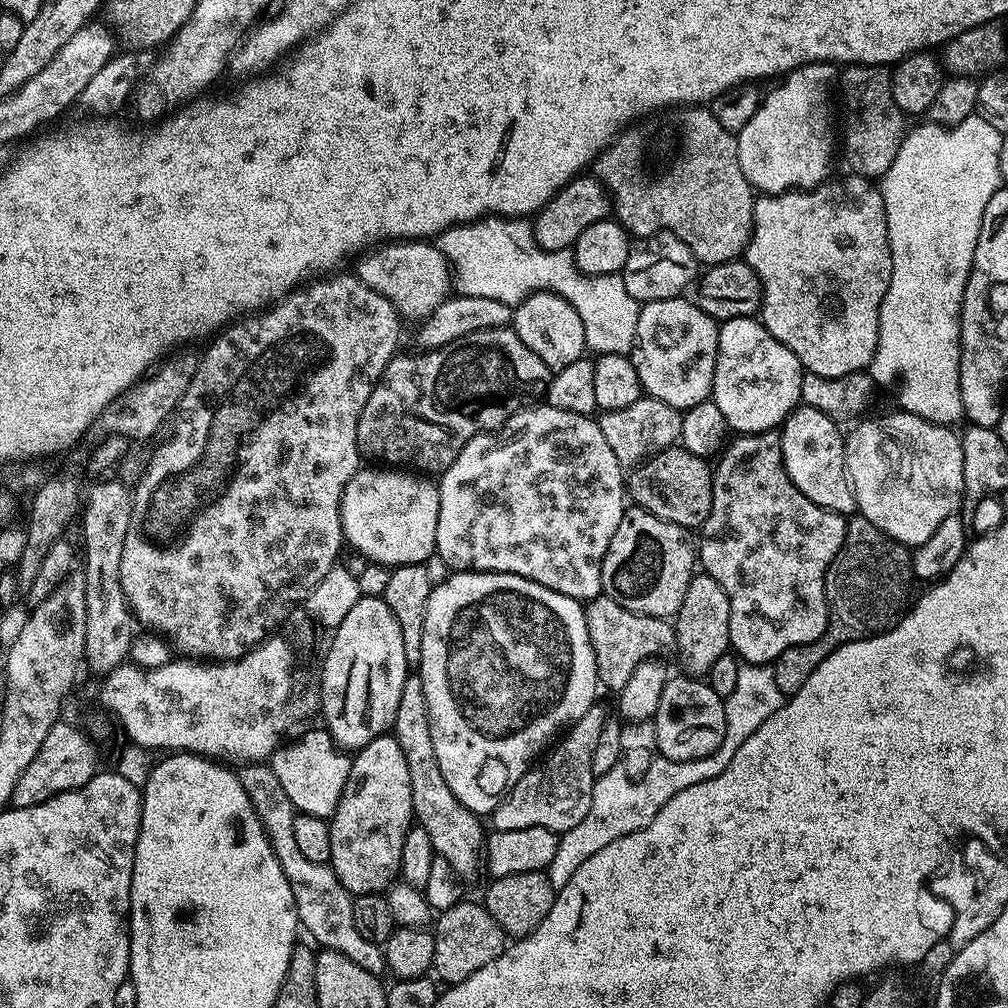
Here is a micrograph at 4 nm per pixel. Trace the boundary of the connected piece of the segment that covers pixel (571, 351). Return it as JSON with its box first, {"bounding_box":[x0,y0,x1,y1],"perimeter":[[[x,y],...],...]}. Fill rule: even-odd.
{"bounding_box":[512,292,588,370],"perimeter":[[[533,292],[521,304],[515,305],[512,313],[512,331],[542,358],[542,362],[553,370],[570,366],[570,362],[578,362],[585,355],[588,343],[586,330],[582,330],[582,318],[578,318],[578,310],[553,292]]]}

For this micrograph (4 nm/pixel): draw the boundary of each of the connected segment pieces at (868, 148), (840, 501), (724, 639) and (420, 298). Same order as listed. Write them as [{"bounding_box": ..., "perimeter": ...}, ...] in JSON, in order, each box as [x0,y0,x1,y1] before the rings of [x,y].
[{"bounding_box":[839,64,906,178],"perimeter":[[[850,64],[839,73],[839,91],[844,91],[844,108],[848,111],[848,121],[844,124],[844,156],[853,173],[857,176],[869,178],[883,178],[886,170],[890,170],[890,162],[900,149],[900,141],[906,135],[904,120],[906,114],[894,102],[894,90],[892,89],[892,72],[882,64]]]},{"bounding_box":[779,406,857,518],"perimeter":[[[798,406],[779,429],[782,456],[786,466],[786,474],[818,506],[836,512],[848,518],[857,511],[856,499],[852,493],[852,485],[848,483],[848,469],[844,467],[845,433],[840,433],[841,425],[832,420],[822,410],[814,410],[807,406]]]},{"bounding_box":[674,574,730,677],"perimeter":[[[706,574],[693,575],[682,598],[682,606],[674,617],[674,653],[680,659],[683,675],[707,677],[710,666],[718,662],[730,648],[730,602],[726,590]]]},{"bounding_box":[354,242,454,322],"perimeter":[[[388,242],[363,255],[358,263],[360,265],[354,269],[358,279],[366,286],[370,286],[370,290],[382,294],[382,298],[389,300],[401,317],[408,319],[409,316],[410,319],[416,320],[415,322],[423,321],[432,312],[438,310],[438,306],[444,300],[449,299],[454,288],[449,260],[440,253],[439,247],[432,242]]]}]

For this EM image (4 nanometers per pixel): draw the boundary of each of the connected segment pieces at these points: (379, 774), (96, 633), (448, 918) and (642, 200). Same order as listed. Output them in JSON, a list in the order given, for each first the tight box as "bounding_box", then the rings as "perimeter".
[{"bounding_box":[328,734,413,897],"perimeter":[[[385,734],[374,738],[374,742],[355,753],[352,769],[328,825],[332,855],[330,866],[345,890],[351,892],[353,897],[387,893],[399,877],[402,842],[413,824],[410,770],[406,770],[406,754],[402,754],[402,746],[398,746],[395,735]]]},{"bounding_box":[82,480,134,674],"perimeter":[[[108,480],[98,483],[88,494],[82,510],[82,530],[84,532],[84,548],[82,544],[82,554],[86,556],[86,564],[82,566],[84,578],[84,589],[86,590],[86,642],[84,643],[83,663],[92,672],[107,674],[119,668],[121,664],[128,660],[128,651],[132,645],[134,635],[134,617],[132,609],[128,606],[128,599],[122,590],[121,560],[122,548],[125,545],[126,530],[129,529],[130,518],[132,517],[132,493],[128,487],[120,480]]]},{"bounding_box":[432,900,508,986],"perimeter":[[[461,900],[441,911],[435,919],[432,933],[435,938],[435,975],[450,986],[464,981],[470,974],[500,957],[508,945],[507,933],[479,901]]]},{"bounding_box":[594,106,754,266],"perimeter":[[[684,106],[679,110],[657,115],[655,120],[656,124],[648,124],[652,122],[637,122],[625,128],[594,161],[595,175],[602,178],[612,197],[615,219],[627,232],[636,238],[652,236],[656,232],[663,231],[674,233],[678,238],[682,238],[682,242],[686,242],[686,246],[690,246],[690,250],[696,256],[697,261],[704,266],[725,264],[743,257],[748,246],[748,240],[752,236],[754,189],[752,185],[748,184],[746,175],[744,175],[741,166],[739,166],[737,137],[733,133],[727,132],[722,126],[722,122],[718,122],[718,118],[714,118],[712,111],[704,106]]]}]

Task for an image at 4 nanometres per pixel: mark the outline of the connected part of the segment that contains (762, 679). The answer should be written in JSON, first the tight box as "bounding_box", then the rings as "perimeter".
{"bounding_box":[546,663,786,889],"perimeter":[[[741,663],[738,670],[738,683],[734,685],[734,694],[726,697],[724,709],[726,710],[726,738],[714,754],[694,758],[693,760],[668,760],[662,755],[657,755],[654,762],[650,762],[650,770],[638,777],[627,776],[623,767],[616,767],[606,774],[595,777],[592,781],[592,797],[590,798],[590,810],[586,810],[586,818],[578,822],[571,830],[560,836],[558,850],[554,854],[554,862],[546,869],[552,887],[559,889],[570,882],[574,870],[598,854],[602,846],[610,846],[614,838],[622,838],[626,834],[634,834],[634,830],[642,830],[654,822],[654,814],[678,794],[678,790],[686,790],[686,786],[694,786],[698,782],[712,780],[718,774],[730,766],[730,758],[738,754],[738,746],[783,706],[786,697],[782,690],[778,690],[778,682],[774,682],[774,674],[771,667],[763,664]]]}

